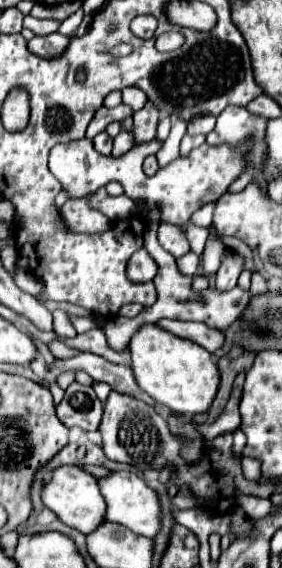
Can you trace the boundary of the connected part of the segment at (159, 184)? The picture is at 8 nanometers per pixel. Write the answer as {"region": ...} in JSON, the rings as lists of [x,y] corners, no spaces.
{"region":[[[82,138],[68,144],[56,144],[50,152],[50,170],[60,180],[62,190],[68,194],[68,198],[84,198],[98,188],[106,186],[108,182],[120,182],[124,194],[134,202],[142,202],[140,214],[148,218],[148,212],[158,208],[160,210],[160,222],[168,224],[186,224],[190,216],[202,208],[204,204],[218,200],[228,186],[242,174],[246,168],[246,156],[252,148],[252,138],[246,138],[246,142],[230,148],[230,144],[210,146],[202,144],[194,148],[188,156],[182,156],[174,162],[170,162],[166,168],[160,168],[154,176],[146,176],[142,172],[142,160],[148,154],[156,154],[160,150],[158,140],[152,140],[150,144],[134,146],[126,156],[112,158],[112,156],[98,156],[92,142]]]}

